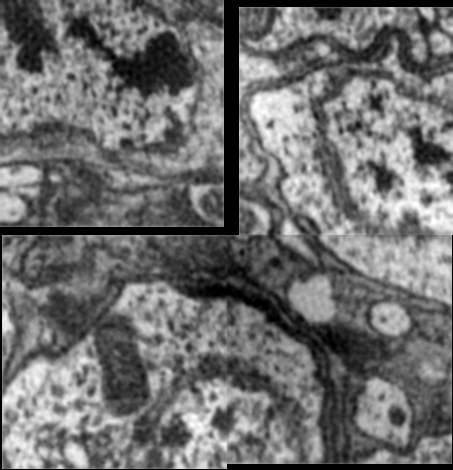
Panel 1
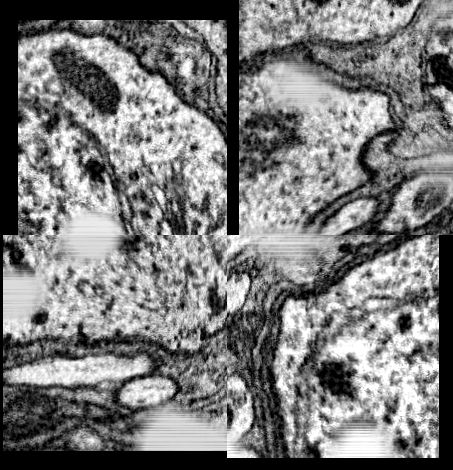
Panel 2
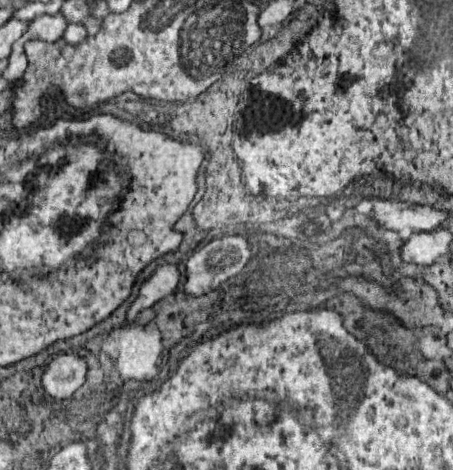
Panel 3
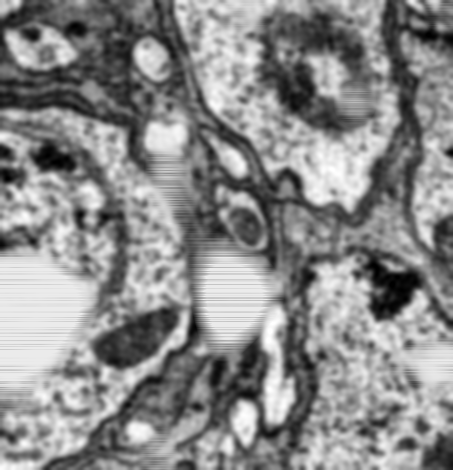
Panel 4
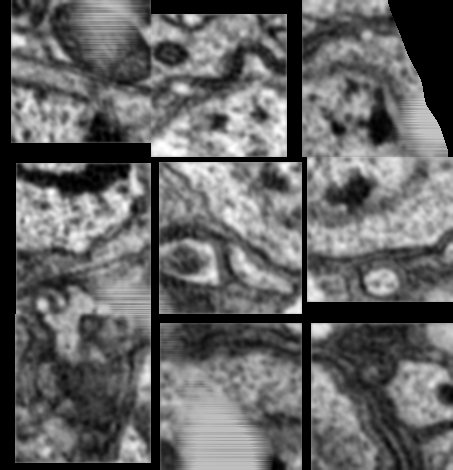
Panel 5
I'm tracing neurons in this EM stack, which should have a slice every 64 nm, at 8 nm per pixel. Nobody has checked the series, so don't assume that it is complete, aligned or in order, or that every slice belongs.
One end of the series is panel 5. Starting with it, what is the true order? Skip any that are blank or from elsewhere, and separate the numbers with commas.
5, 1, 3, 4, 2

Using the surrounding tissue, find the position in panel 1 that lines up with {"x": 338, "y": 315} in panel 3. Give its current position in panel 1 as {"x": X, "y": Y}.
{"x": 118, "y": 277}

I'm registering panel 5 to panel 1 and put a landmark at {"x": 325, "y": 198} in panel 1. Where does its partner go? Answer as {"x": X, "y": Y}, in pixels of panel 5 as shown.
{"x": 271, "y": 210}

